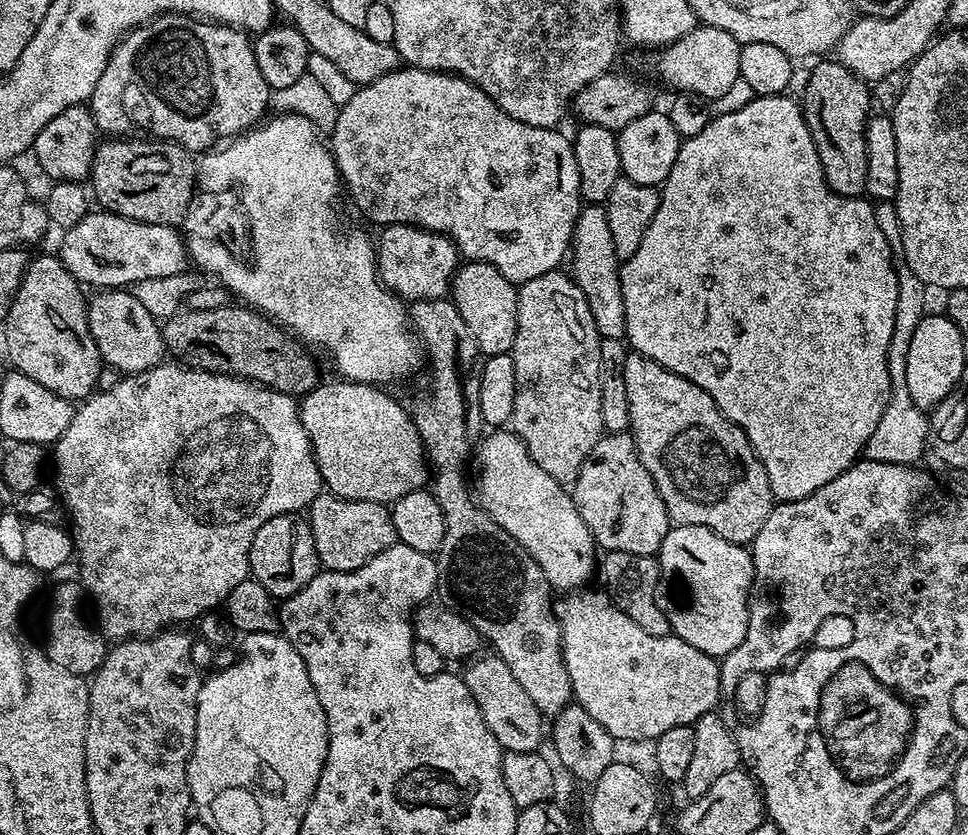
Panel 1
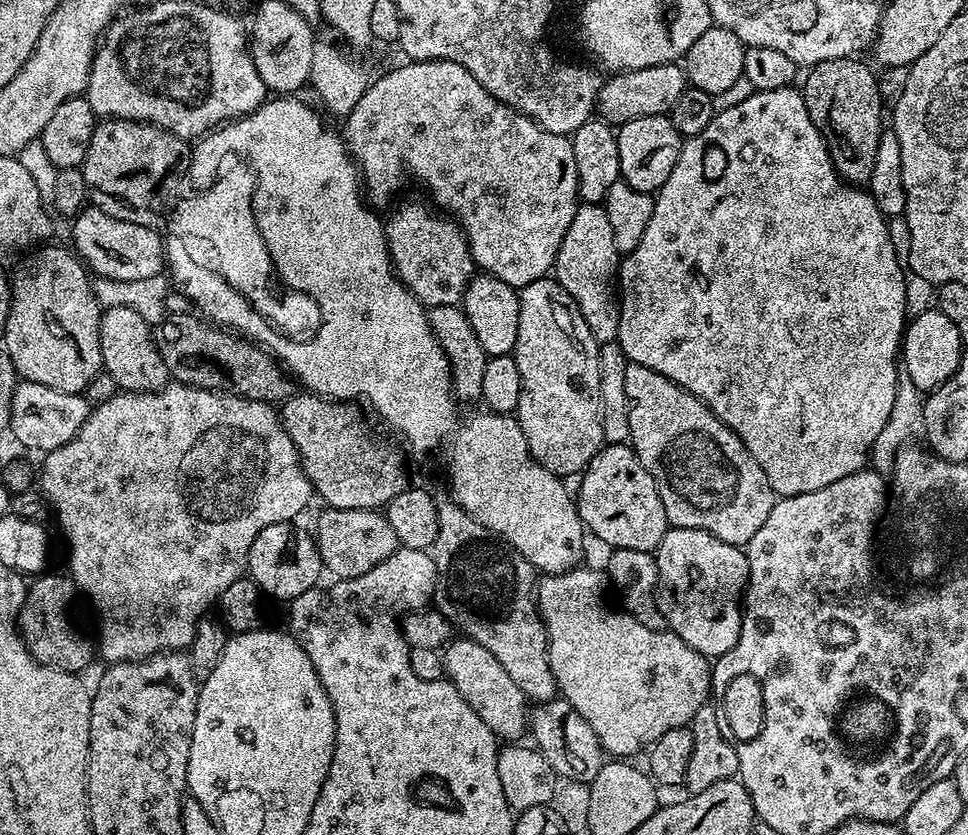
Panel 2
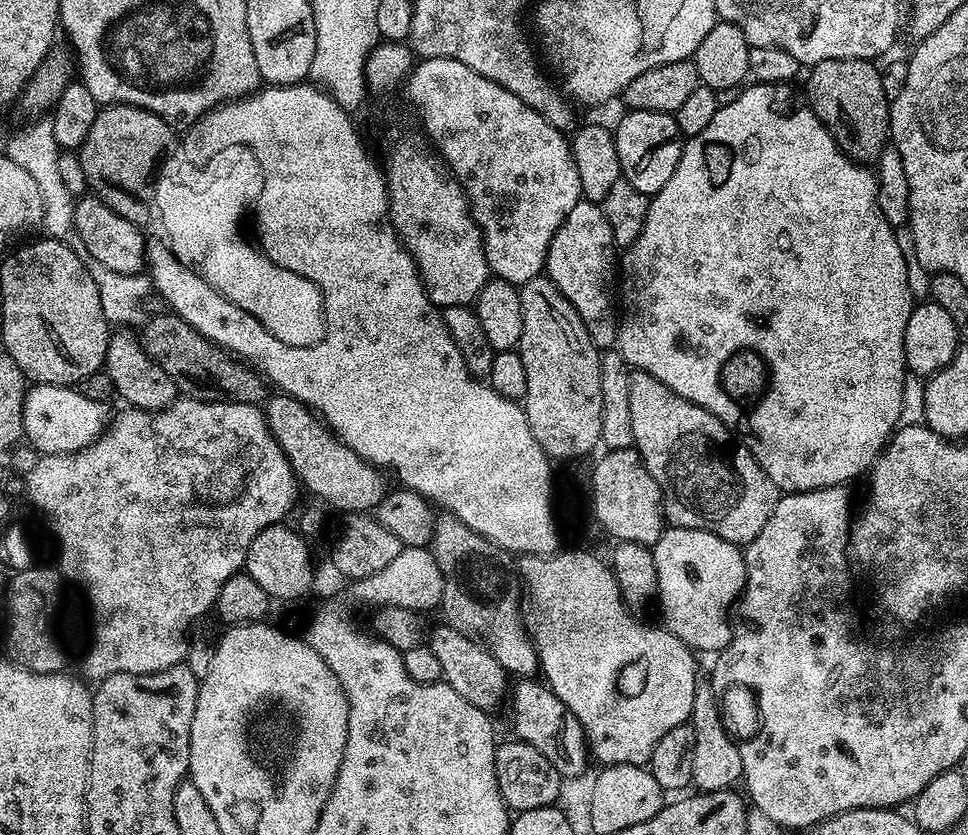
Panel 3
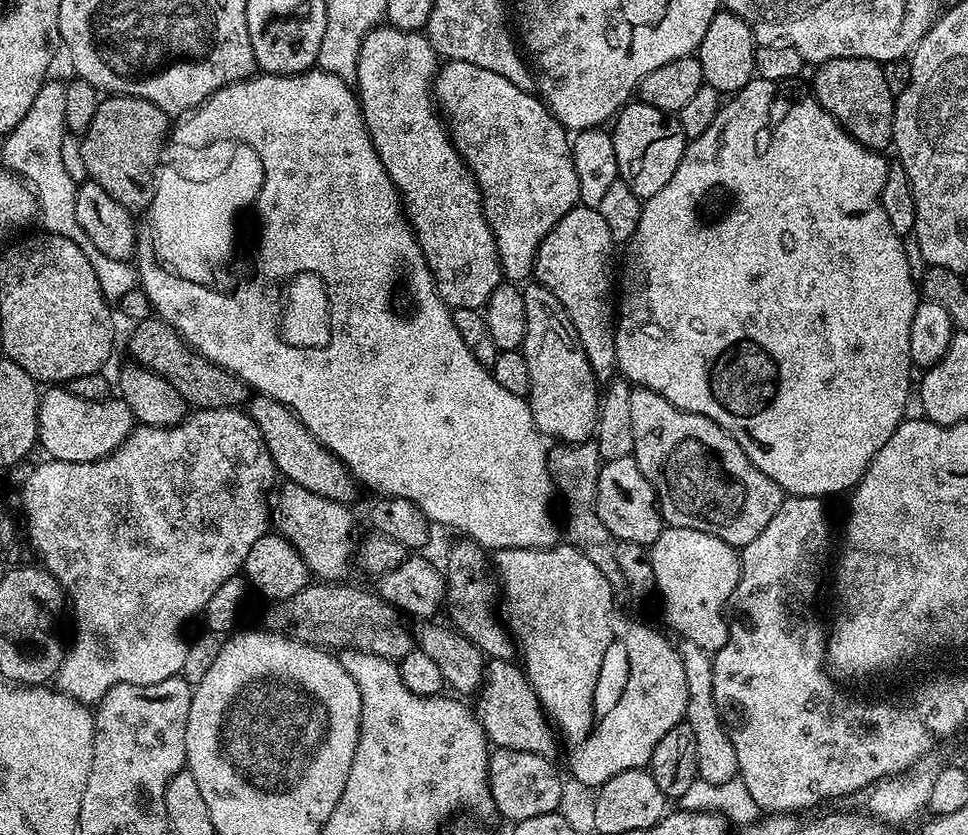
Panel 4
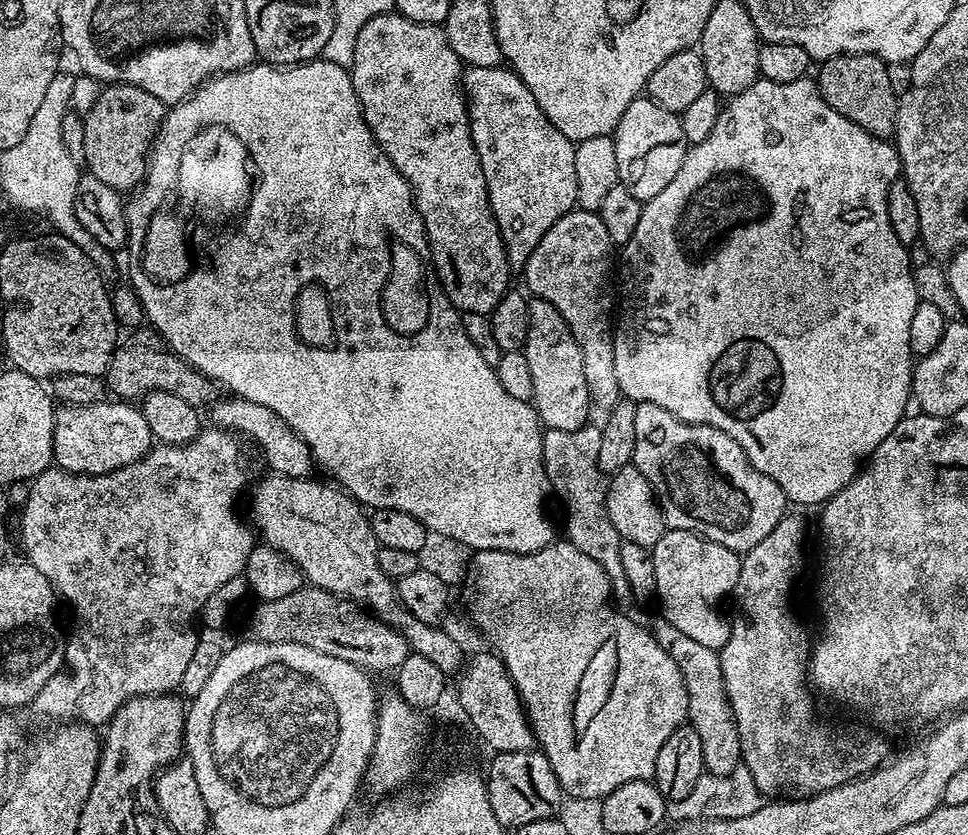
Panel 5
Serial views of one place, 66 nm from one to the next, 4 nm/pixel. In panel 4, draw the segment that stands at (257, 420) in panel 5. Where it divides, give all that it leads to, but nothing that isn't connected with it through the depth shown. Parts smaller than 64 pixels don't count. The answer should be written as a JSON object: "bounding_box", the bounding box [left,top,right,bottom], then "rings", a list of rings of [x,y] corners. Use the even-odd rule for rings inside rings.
{"bounding_box":[246,394,358,504],"rings":[[[256,394],[249,399],[246,411],[249,418],[258,426],[270,450],[270,458],[276,463],[277,473],[285,481],[302,486],[314,494],[322,494],[322,498],[330,498],[339,504],[353,503],[358,484],[352,479],[352,473],[345,468],[343,462],[319,444],[314,434],[306,430],[304,423],[290,411],[288,405]]]}

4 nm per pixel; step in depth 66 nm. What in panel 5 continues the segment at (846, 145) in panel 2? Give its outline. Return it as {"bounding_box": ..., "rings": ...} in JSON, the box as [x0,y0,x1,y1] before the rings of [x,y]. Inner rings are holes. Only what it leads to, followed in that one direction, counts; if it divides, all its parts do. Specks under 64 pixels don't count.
{"bounding_box":[818,52,898,137],"rings":[[[869,52],[831,56],[819,65],[818,83],[822,98],[842,118],[850,118],[862,130],[875,136],[891,137],[896,131],[896,105],[898,97],[890,86],[887,63]]]}

